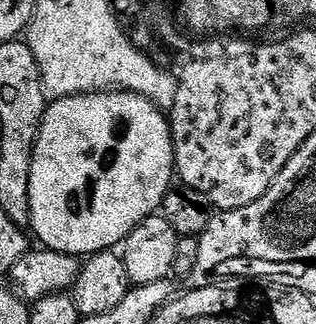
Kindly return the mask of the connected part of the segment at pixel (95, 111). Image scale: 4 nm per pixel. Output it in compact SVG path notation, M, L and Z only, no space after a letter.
M99 91L96 95L74 95L64 99L56 99L48 106L43 115L43 124L39 126L39 136L33 149L33 161L29 173L29 209L31 210L30 230L40 239L42 246L49 251L74 255L76 257L90 257L100 251L110 251L118 248L150 215L156 214L163 206L163 199L173 187L175 174L175 150L168 116L154 101L141 97L132 91Z

